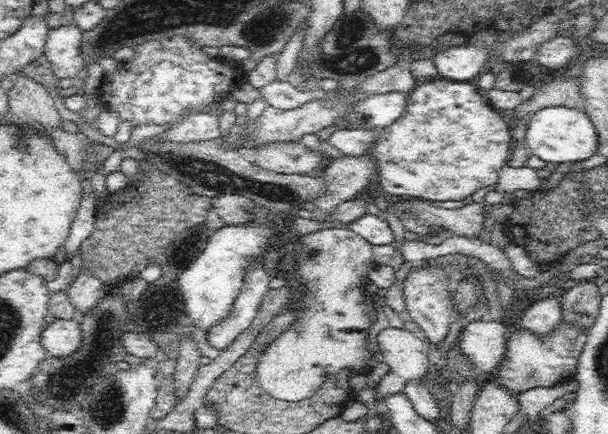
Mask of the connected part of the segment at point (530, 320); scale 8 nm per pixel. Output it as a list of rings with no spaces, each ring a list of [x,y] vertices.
[[[560,298],[542,299],[524,311],[524,317],[518,327],[522,327],[536,335],[550,336],[556,331],[562,319]]]

